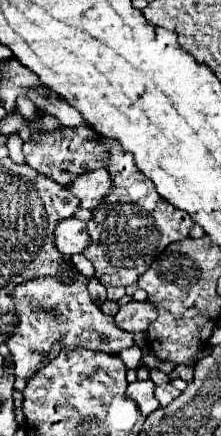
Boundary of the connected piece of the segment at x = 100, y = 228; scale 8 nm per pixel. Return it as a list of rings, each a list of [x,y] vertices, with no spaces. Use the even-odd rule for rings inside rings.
[[[101,138],[101,142],[111,150],[107,170],[113,188],[109,192],[109,202],[99,204],[93,210],[93,218],[87,222],[93,244],[85,248],[83,256],[95,266],[95,276],[103,286],[131,286],[171,242],[189,236],[193,220],[157,194],[153,182],[137,170],[133,154],[123,152],[111,138]],[[111,200],[115,200],[115,204],[111,204]]]

